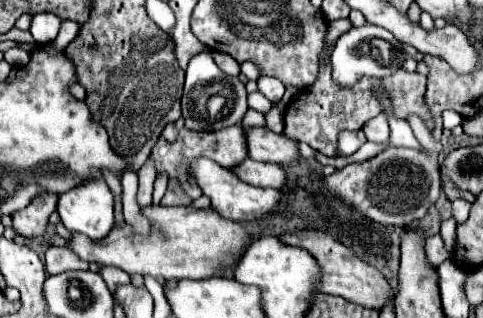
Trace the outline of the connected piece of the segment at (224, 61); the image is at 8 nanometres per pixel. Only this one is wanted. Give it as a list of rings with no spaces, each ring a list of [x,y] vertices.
[[[213,52],[213,56],[215,56],[215,62],[223,66],[223,70],[225,70],[225,72],[229,72],[229,74],[233,74],[233,76],[237,76],[237,74],[239,74],[239,62],[237,62],[237,60],[233,60],[229,54]]]

